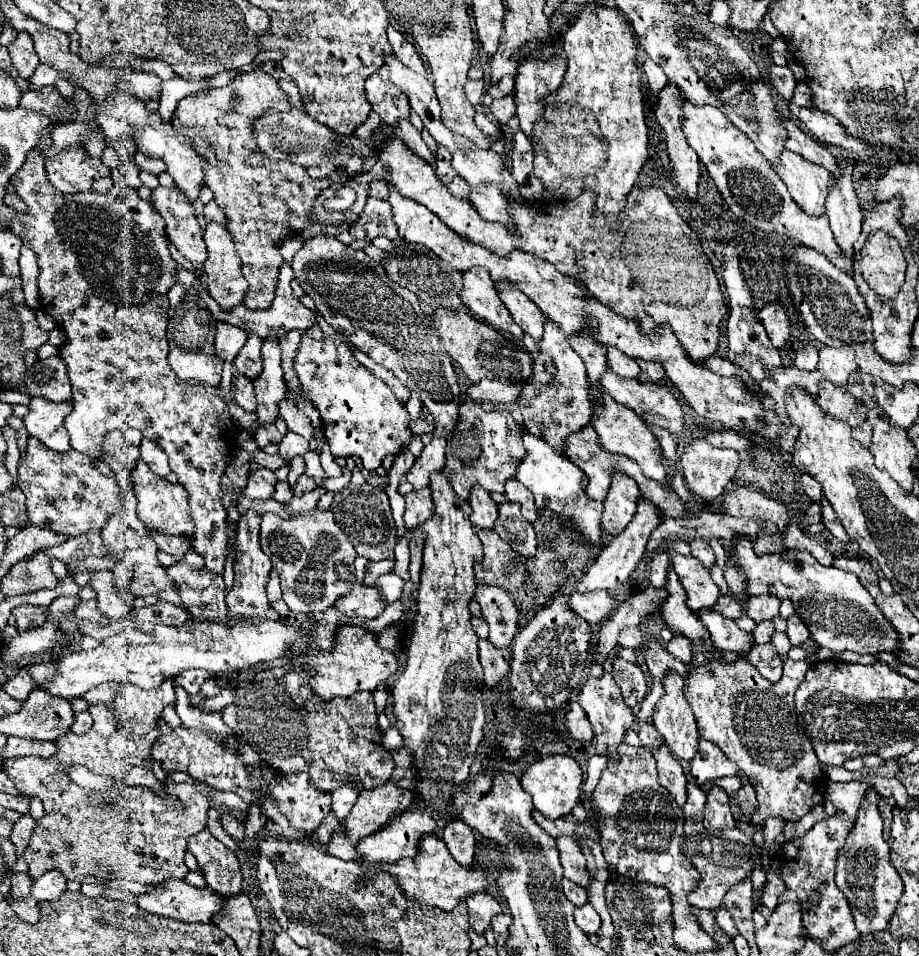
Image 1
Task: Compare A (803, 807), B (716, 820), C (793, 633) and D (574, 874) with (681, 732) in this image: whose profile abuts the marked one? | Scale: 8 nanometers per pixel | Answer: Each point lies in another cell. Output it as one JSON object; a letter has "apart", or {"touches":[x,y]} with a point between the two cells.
{"A":{"touches":[691,709]},"B":"apart","C":"apart","D":"apart"}

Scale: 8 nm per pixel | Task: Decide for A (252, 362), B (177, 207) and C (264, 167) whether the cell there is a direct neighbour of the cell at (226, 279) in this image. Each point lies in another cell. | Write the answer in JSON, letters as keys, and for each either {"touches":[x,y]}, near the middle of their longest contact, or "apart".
{"A":"apart","B":{"touches":[207,250]},"C":{"touches":[240,260]}}

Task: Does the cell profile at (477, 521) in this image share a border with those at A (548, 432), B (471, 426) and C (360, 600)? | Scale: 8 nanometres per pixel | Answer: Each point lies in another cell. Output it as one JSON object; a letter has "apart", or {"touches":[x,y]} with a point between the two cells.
{"A":"apart","B":{"touches":[479,487]},"C":"apart"}

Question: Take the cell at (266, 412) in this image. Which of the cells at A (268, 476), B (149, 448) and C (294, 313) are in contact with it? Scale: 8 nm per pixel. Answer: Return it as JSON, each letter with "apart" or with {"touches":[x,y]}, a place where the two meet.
{"A":"apart","B":"apart","C":{"touches":[271,335]}}

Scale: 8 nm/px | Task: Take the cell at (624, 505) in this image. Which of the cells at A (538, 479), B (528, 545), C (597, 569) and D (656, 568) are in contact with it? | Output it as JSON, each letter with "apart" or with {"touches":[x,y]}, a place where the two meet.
{"A":{"touches":[601,516]},"B":"apart","C":{"touches":[629,522]},"D":"apart"}

